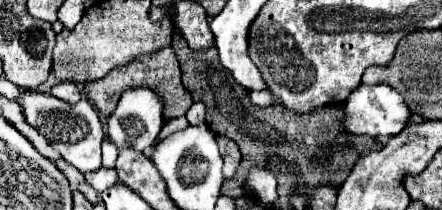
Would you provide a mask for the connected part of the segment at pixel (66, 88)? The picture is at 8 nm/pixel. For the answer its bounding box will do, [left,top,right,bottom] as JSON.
[50,82,80,102]

